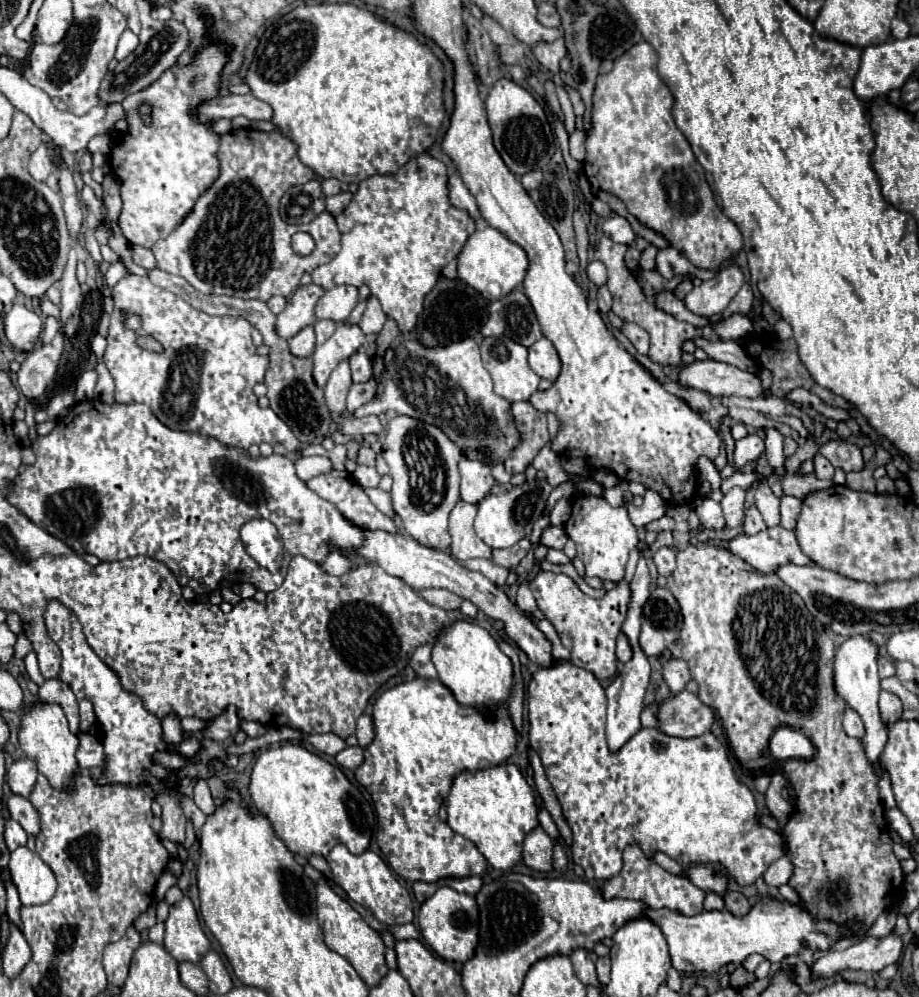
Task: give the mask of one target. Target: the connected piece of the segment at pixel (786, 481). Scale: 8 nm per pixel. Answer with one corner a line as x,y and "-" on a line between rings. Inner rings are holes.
794,473
794,475
786,475
786,477
782,479
784,495
794,495
794,497
798,497
798,499
804,499
808,493
820,491
820,489
828,489
828,487
832,487
832,485
834,485
832,481
822,481
822,479
818,479
814,473
808,473
808,475

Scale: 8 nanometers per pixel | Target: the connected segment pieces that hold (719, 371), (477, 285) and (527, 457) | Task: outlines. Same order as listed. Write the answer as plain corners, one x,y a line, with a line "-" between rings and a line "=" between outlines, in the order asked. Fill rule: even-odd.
694,361
680,367
680,383
714,397
762,397
764,389
758,375
740,371
738,367
720,361
=
488,225
476,229
466,239
456,259
458,259
458,277
470,287
474,287
476,291
480,291
486,299
488,299
488,287
490,287
490,297
494,299
508,295
514,287
518,287
524,281
524,275
528,269
528,259
522,247
518,247
516,243
506,239
498,229
-
492,287
494,287
494,293
492,293
=
528,401
512,403
510,415
514,417
520,441
512,449
512,455
504,461
504,467
510,475
516,475
524,473
526,467
536,457
536,453
548,443
548,427
546,427
546,415
536,411

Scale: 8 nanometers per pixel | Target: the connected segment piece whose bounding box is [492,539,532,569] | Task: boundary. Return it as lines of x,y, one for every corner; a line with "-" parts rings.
522,539
522,541
518,541
514,547
510,547
510,549
494,549
492,551
492,561
496,563
496,565
500,565
500,567
506,567
506,569
514,569
518,563
520,563
520,559
526,555
526,551
530,549
532,545
530,545
530,541
528,539

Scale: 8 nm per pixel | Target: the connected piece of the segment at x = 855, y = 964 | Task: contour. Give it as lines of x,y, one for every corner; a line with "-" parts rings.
896,933
888,937
874,939
864,937
844,951
828,951
812,965
814,977
830,977
844,969
862,969
862,971
882,971
884,967
896,963
902,955
902,939

